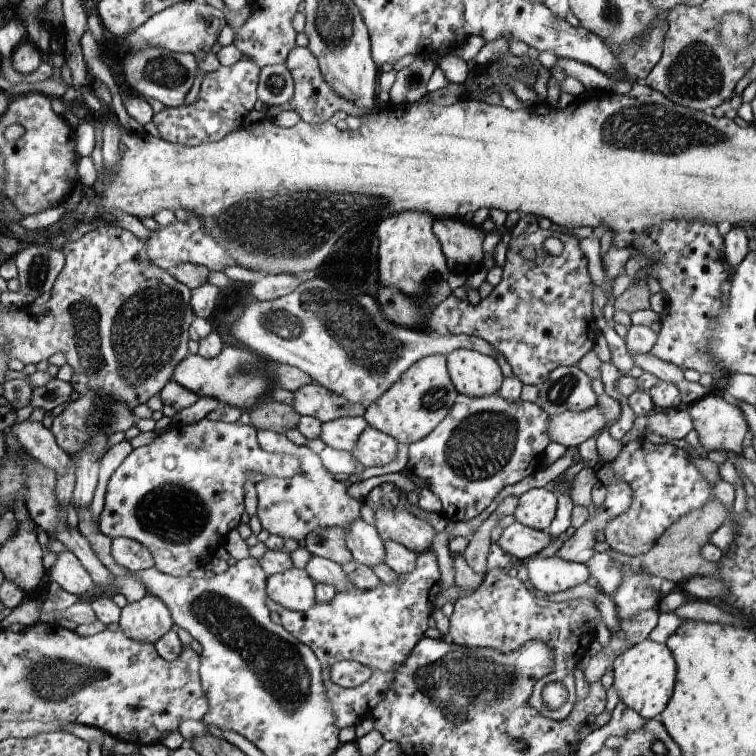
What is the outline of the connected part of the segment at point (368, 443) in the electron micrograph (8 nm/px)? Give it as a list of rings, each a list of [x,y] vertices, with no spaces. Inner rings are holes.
[[[366,426],[364,432],[358,436],[352,456],[366,467],[384,466],[396,460],[398,456],[398,442],[385,432]]]

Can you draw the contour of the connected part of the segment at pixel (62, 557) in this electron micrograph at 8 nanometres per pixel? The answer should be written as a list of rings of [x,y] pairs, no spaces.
[[[69,551],[58,553],[56,564],[50,569],[50,578],[60,584],[66,592],[76,596],[88,595],[95,583],[85,565]]]

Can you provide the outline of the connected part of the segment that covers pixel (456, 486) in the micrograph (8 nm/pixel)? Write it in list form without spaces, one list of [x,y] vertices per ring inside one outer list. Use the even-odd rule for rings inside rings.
[[[460,393],[446,418],[425,438],[408,447],[407,469],[414,472],[418,480],[426,483],[442,505],[442,514],[449,521],[470,520],[490,506],[505,486],[512,486],[526,476],[532,476],[544,466],[544,448],[550,444],[549,415],[535,403],[522,399],[508,402],[499,393],[485,397],[471,397]]]

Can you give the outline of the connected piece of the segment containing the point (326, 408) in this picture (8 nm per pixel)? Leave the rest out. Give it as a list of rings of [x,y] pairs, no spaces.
[[[322,385],[300,386],[292,394],[292,408],[300,414],[318,418],[320,422],[336,420],[340,417],[362,417],[366,408],[362,404],[350,404],[344,396],[330,392]]]

